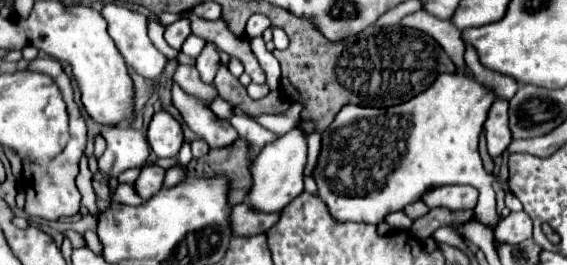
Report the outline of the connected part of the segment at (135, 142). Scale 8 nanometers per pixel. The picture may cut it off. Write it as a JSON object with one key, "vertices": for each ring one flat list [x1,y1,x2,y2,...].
{"vertices":[[108,126,102,130,106,150,98,160,100,172,118,176,130,168,140,168,148,158,148,142,142,130,132,126]]}

